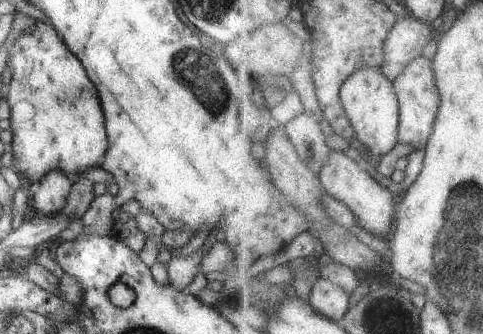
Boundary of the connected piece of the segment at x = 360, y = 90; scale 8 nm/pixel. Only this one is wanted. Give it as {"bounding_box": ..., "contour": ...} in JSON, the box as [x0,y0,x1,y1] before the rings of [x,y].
{"bounding_box":[341,66,401,157],"contour":[[[360,66],[348,78],[347,85],[341,93],[344,106],[357,131],[357,137],[367,149],[367,157],[382,157],[396,148],[400,143],[401,104],[395,82],[382,68],[376,66]]]}

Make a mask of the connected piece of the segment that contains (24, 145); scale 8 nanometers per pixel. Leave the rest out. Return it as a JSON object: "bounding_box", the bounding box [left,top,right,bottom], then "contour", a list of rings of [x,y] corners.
{"bounding_box":[4,19,108,188],"contour":[[[34,19],[26,30],[22,30],[16,36],[16,42],[8,46],[6,67],[9,67],[12,74],[9,92],[5,92],[4,95],[10,110],[10,131],[14,135],[9,150],[14,156],[12,168],[17,176],[32,182],[35,188],[36,183],[40,182],[50,170],[56,168],[72,180],[72,177],[79,178],[80,174],[84,174],[90,168],[99,167],[108,150],[100,98],[94,84],[88,80],[82,62],[68,50],[57,31],[52,26]]]}

